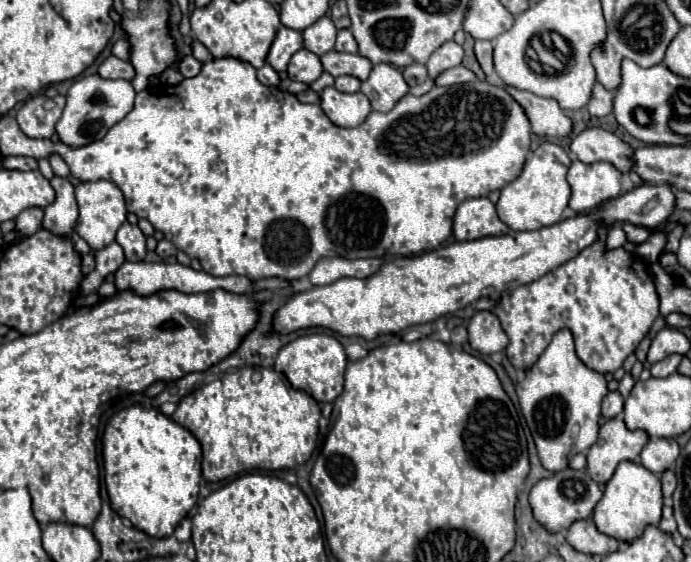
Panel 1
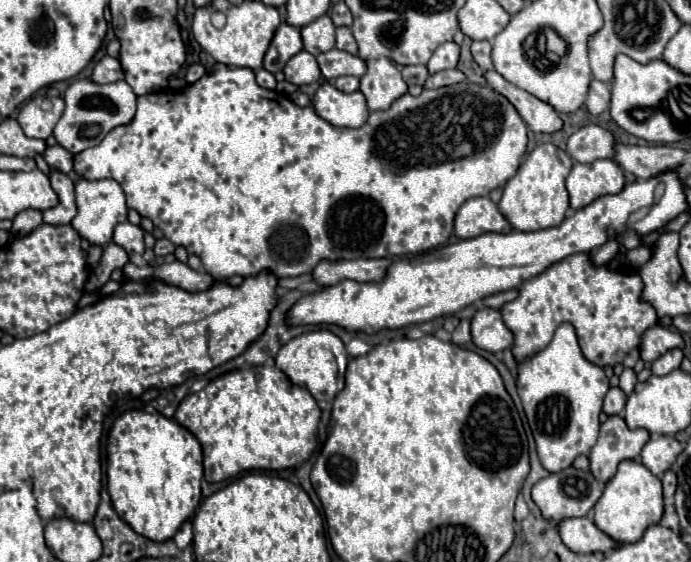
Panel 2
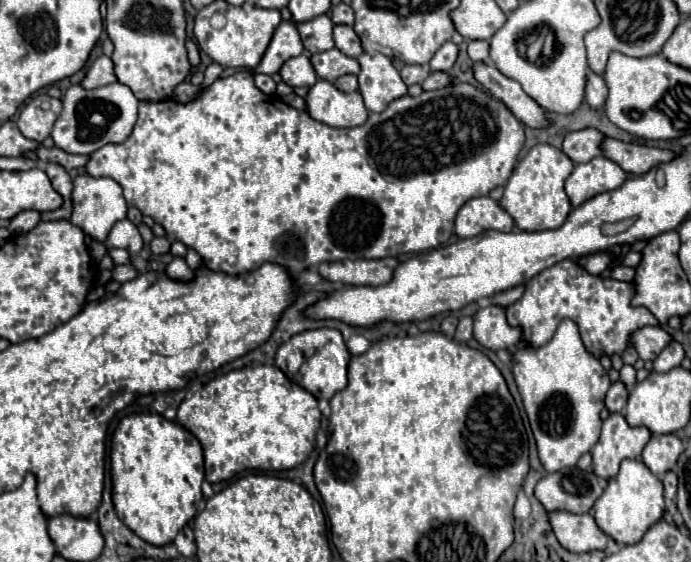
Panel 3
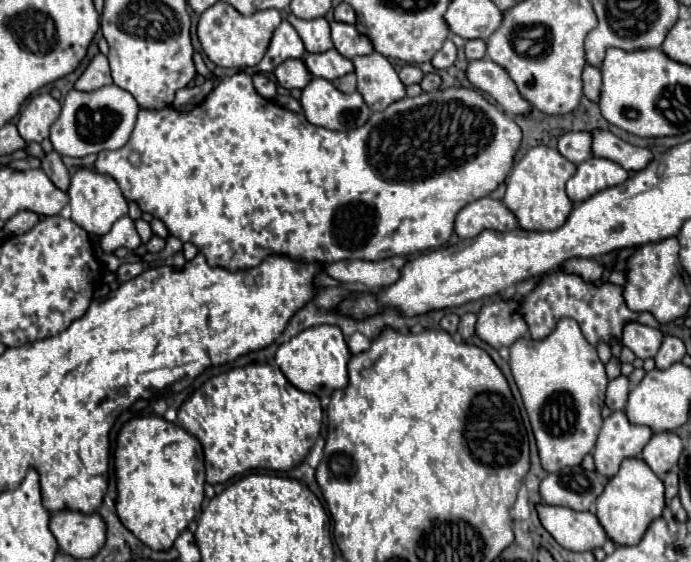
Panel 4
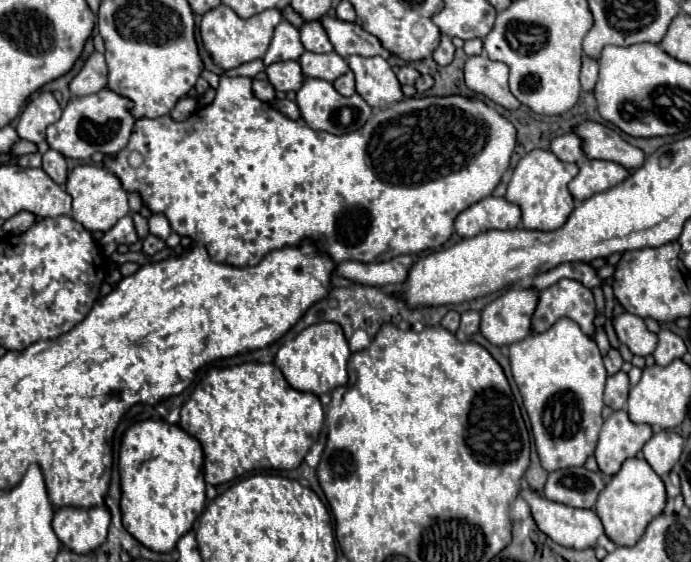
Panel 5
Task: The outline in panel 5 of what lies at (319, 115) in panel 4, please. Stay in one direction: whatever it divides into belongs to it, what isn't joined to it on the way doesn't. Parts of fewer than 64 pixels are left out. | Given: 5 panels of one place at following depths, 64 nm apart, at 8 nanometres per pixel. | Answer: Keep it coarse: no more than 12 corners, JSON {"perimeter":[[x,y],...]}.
{"perimeter":[[306,78],[296,104],[312,130],[348,134],[372,108],[340,96],[326,80]]}

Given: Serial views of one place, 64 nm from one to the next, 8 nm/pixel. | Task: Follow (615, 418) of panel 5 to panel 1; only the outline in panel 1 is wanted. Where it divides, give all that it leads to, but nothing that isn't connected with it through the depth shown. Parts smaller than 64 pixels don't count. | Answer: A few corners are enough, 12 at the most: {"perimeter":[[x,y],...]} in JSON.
{"perimeter":[[622,418],[600,426],[588,474],[606,484],[616,466],[640,456],[644,430]]}

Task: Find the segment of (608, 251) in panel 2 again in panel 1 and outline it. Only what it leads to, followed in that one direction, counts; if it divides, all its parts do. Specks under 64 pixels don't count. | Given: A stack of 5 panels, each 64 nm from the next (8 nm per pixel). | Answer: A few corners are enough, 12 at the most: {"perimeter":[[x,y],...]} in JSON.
{"perimeter":[[616,224],[608,230],[606,250],[626,244],[624,230]]}

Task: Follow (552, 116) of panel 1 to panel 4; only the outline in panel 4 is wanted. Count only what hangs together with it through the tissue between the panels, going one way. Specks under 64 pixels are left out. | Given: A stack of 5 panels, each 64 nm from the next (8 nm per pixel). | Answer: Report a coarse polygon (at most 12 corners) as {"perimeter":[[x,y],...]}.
{"perimeter":[[490,58],[472,60],[466,76],[506,114],[532,108],[508,72]]}

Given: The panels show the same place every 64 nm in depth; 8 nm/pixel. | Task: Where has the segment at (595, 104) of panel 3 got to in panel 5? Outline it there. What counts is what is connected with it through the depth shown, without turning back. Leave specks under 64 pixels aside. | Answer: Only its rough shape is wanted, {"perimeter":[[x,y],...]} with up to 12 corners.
{"perimeter":[[582,56],[580,84],[592,90],[598,76],[598,60]]}

